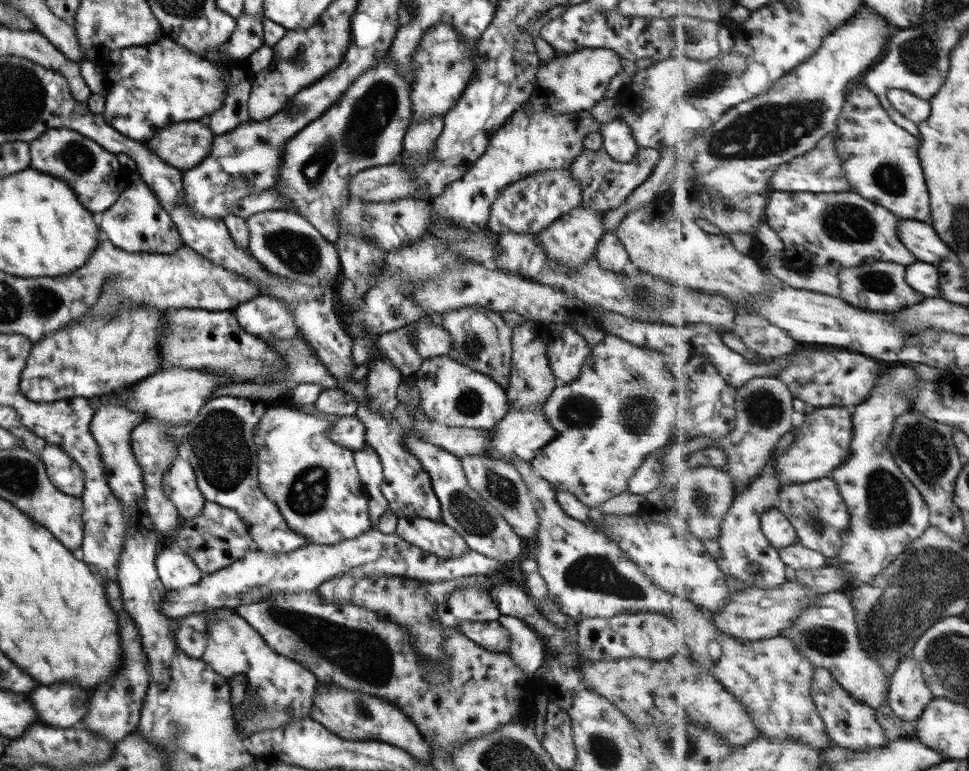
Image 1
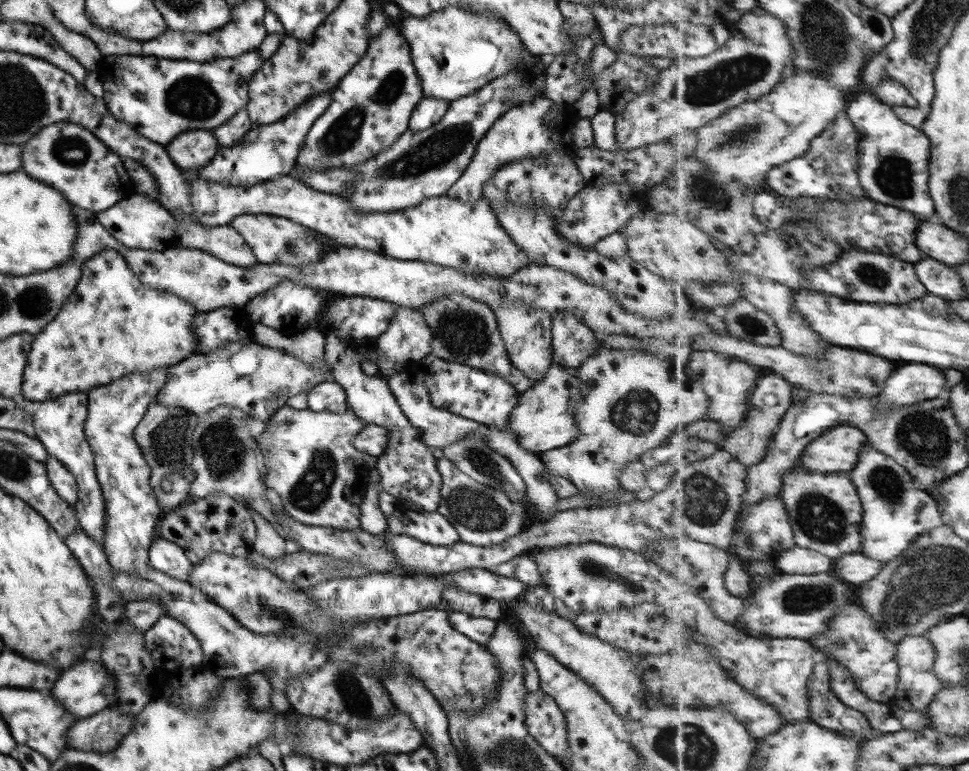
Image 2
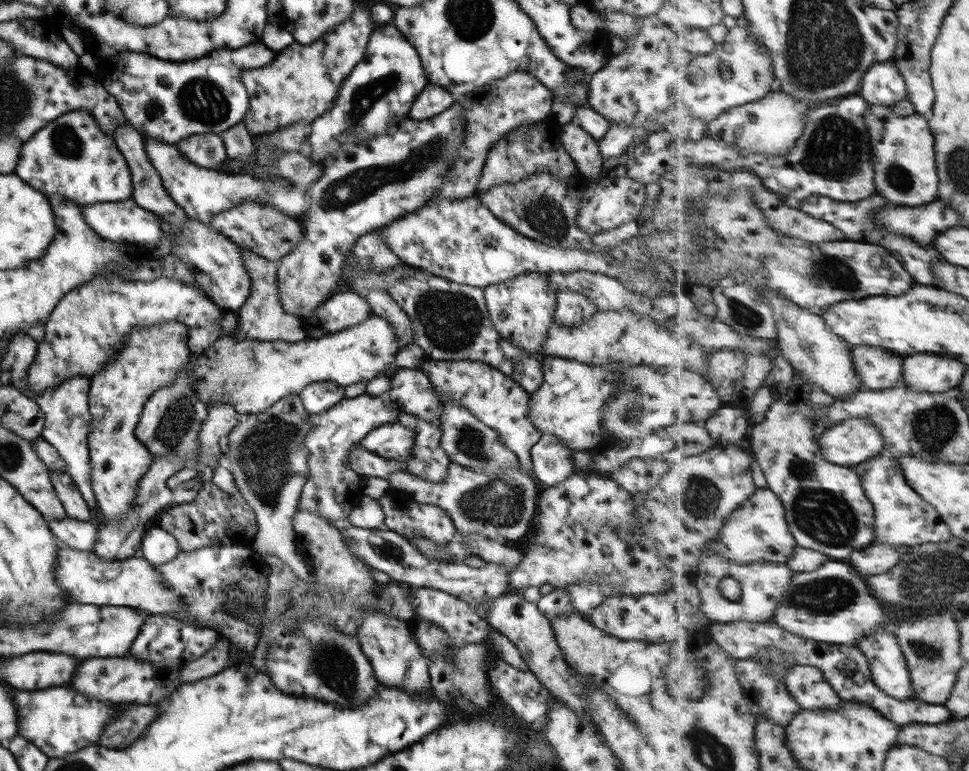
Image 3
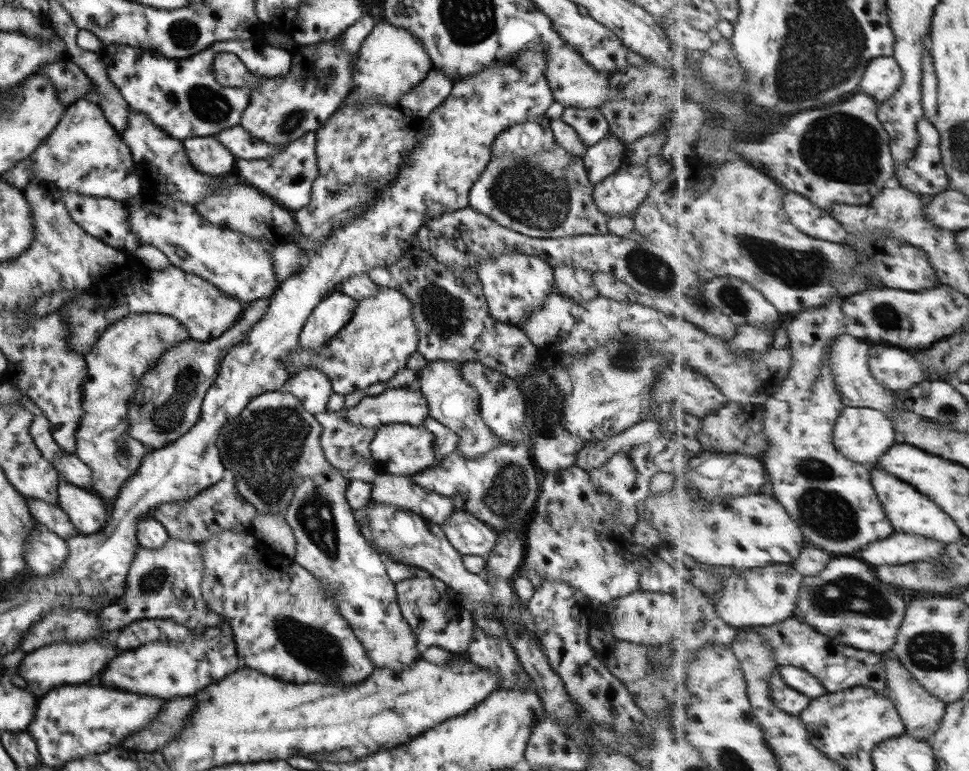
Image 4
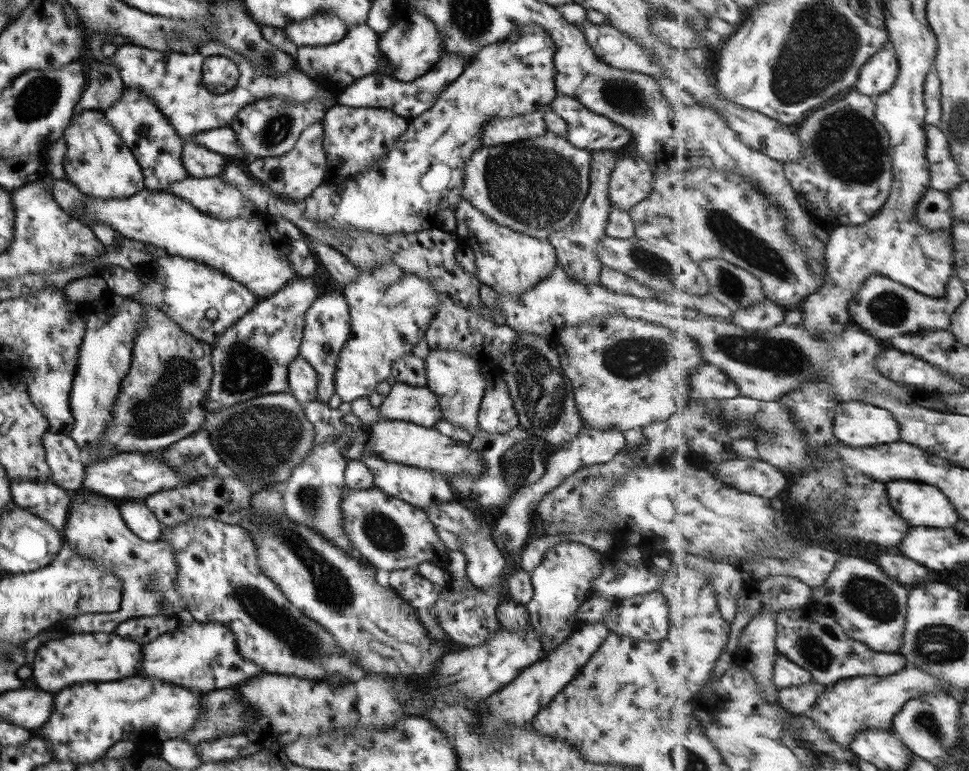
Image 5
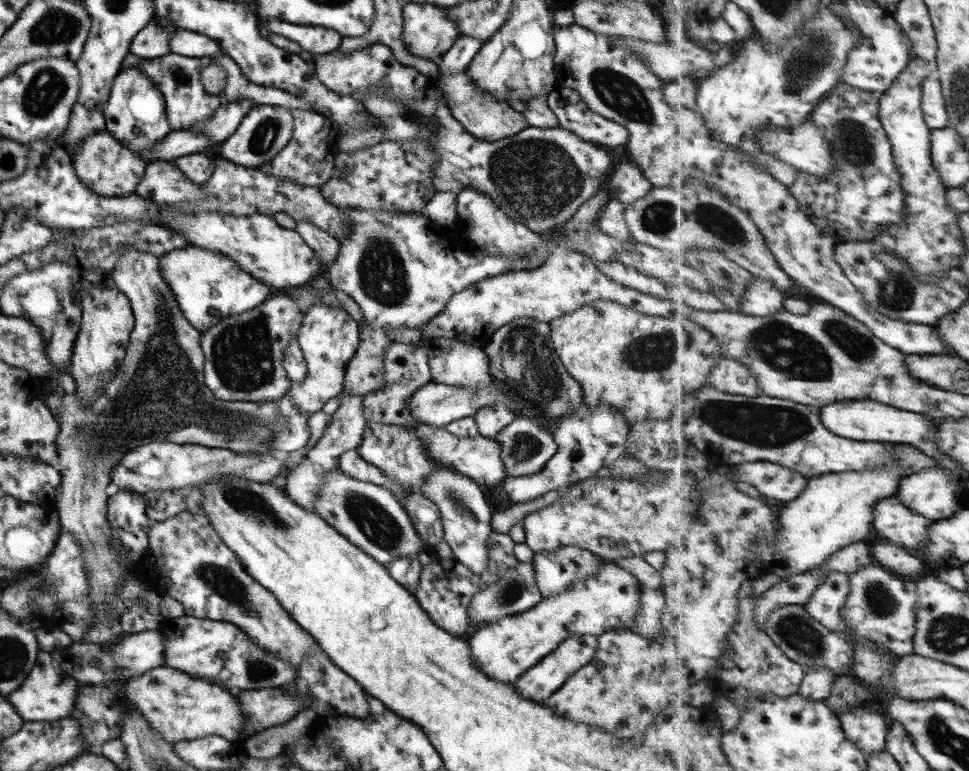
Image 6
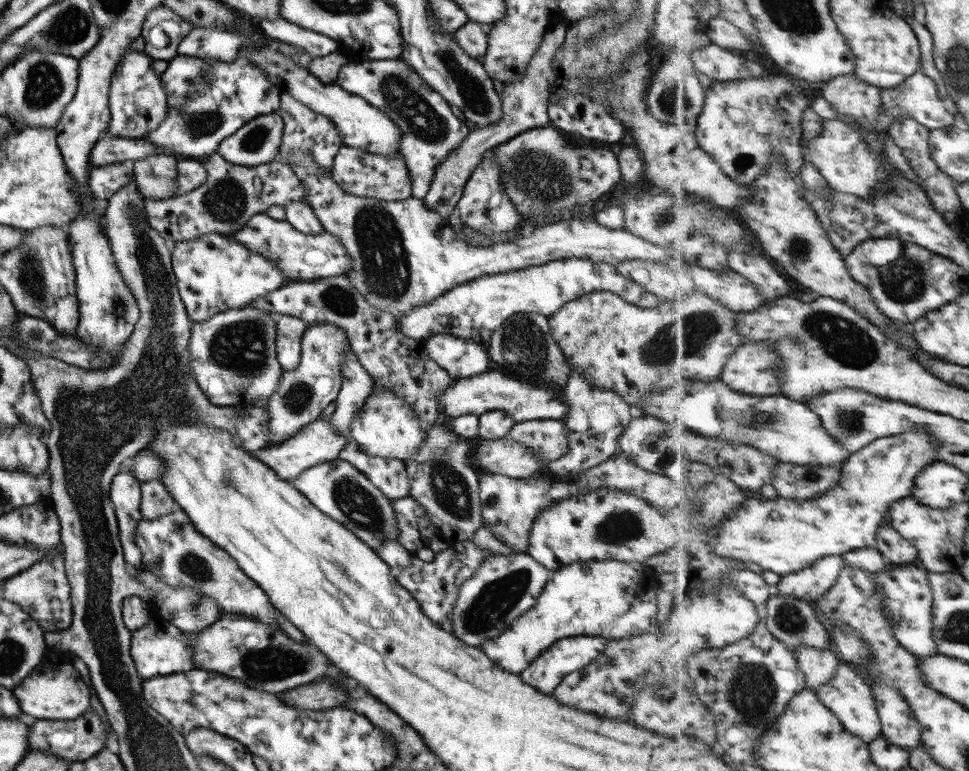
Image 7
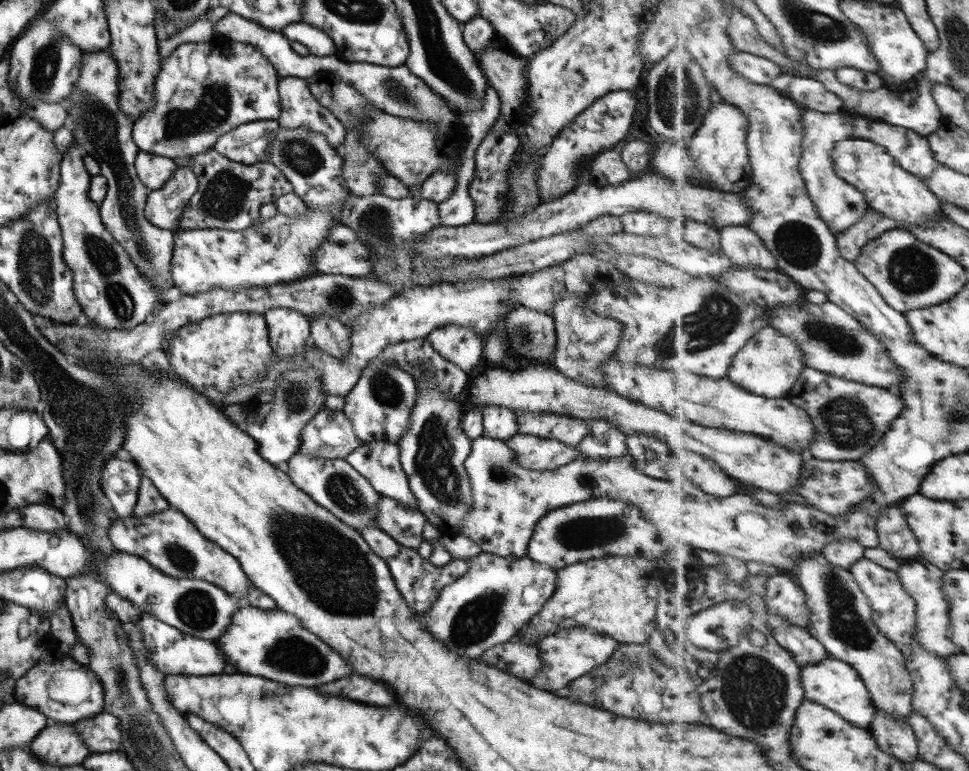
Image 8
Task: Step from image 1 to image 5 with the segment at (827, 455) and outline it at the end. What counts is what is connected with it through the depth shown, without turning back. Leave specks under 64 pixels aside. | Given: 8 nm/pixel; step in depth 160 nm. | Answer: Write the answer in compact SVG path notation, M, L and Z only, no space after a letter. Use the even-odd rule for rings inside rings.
M862 401L839 404L834 424L838 441L855 448L891 444L903 438L898 419L890 410Z

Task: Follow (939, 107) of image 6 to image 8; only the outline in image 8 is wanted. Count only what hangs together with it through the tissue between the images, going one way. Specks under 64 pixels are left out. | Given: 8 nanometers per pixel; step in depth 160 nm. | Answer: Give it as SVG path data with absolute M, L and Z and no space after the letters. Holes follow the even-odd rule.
M820 69L818 79L835 94L844 100L844 106L853 115L865 117L869 120L877 120L909 128L927 137L937 132L941 127L941 120L945 118L937 101L934 99L934 82L927 76L919 73L909 81L896 84L884 84L879 90L861 92L854 87L847 86L838 81L836 71Z

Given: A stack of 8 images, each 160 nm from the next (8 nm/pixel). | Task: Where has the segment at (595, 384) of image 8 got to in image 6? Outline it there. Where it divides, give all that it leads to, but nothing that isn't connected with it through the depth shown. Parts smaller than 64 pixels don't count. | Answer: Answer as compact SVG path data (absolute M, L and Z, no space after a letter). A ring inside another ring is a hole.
M583 402L569 415L561 418L555 425L552 436L557 445L555 454L544 462L543 468L539 472L517 477L506 477L501 482L503 493L507 495L509 504L525 503L552 490L560 490L562 487L571 485L577 481L594 476L599 468L610 466L616 459L622 456L625 448L626 436L629 432L627 419L620 410L609 405L589 406Z

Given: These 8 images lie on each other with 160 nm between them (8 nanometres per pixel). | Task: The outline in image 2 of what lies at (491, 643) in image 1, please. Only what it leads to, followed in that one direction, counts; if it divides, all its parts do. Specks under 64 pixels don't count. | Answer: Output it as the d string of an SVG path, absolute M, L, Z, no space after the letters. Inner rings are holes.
M440 601L436 606L448 614L447 620L453 630L459 631L463 636L479 645L486 644L494 633L497 620L490 618L475 618L464 612L455 612L446 608L446 602Z

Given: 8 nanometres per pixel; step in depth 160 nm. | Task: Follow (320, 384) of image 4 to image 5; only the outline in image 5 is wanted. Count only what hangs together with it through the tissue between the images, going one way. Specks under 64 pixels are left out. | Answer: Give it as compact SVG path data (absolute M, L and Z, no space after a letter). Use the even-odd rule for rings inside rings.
M299 356L287 363L287 383L290 394L300 404L307 404L315 399L317 374L310 364Z

